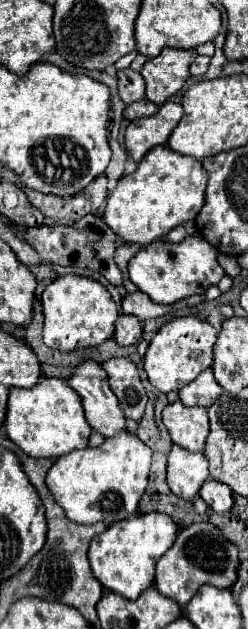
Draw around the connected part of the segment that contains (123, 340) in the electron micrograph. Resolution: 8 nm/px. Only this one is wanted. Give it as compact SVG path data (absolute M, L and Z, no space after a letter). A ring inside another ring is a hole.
M121 314L115 322L115 342L119 346L135 346L139 344L143 336L143 326L141 320L137 316L125 316Z

